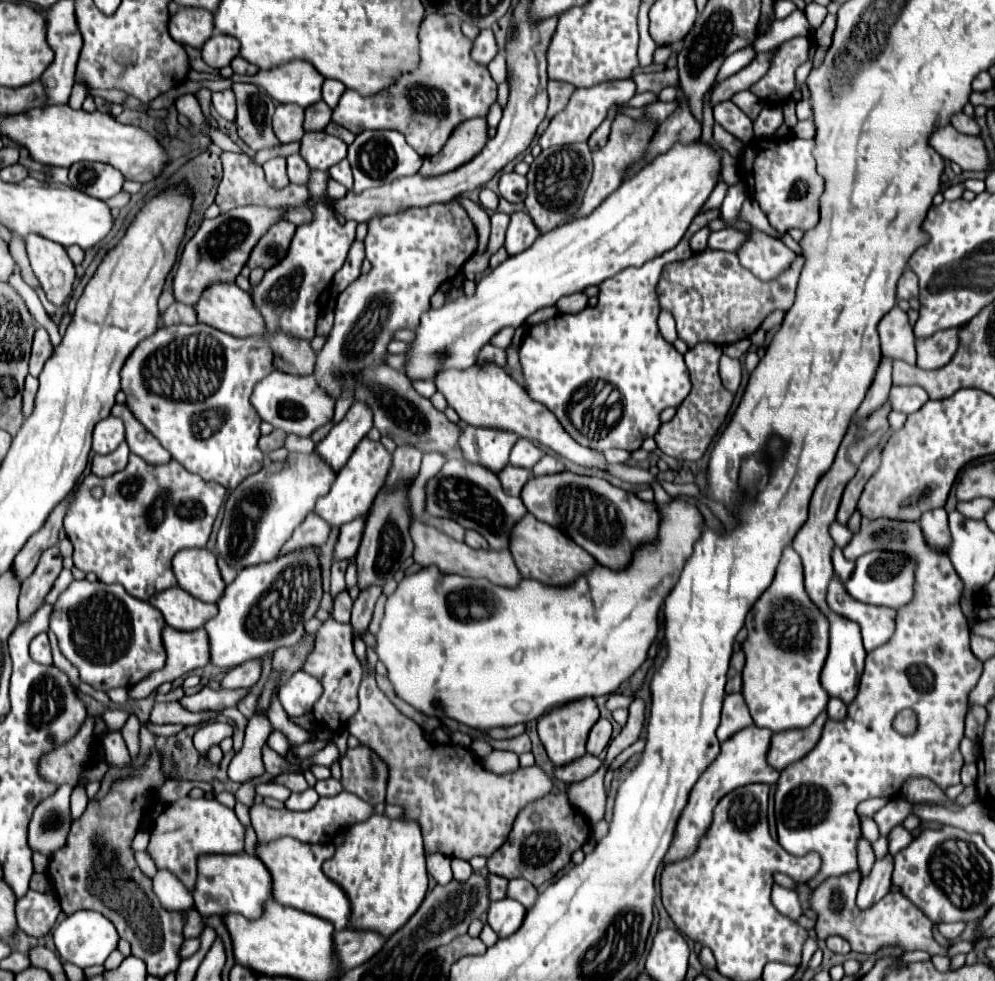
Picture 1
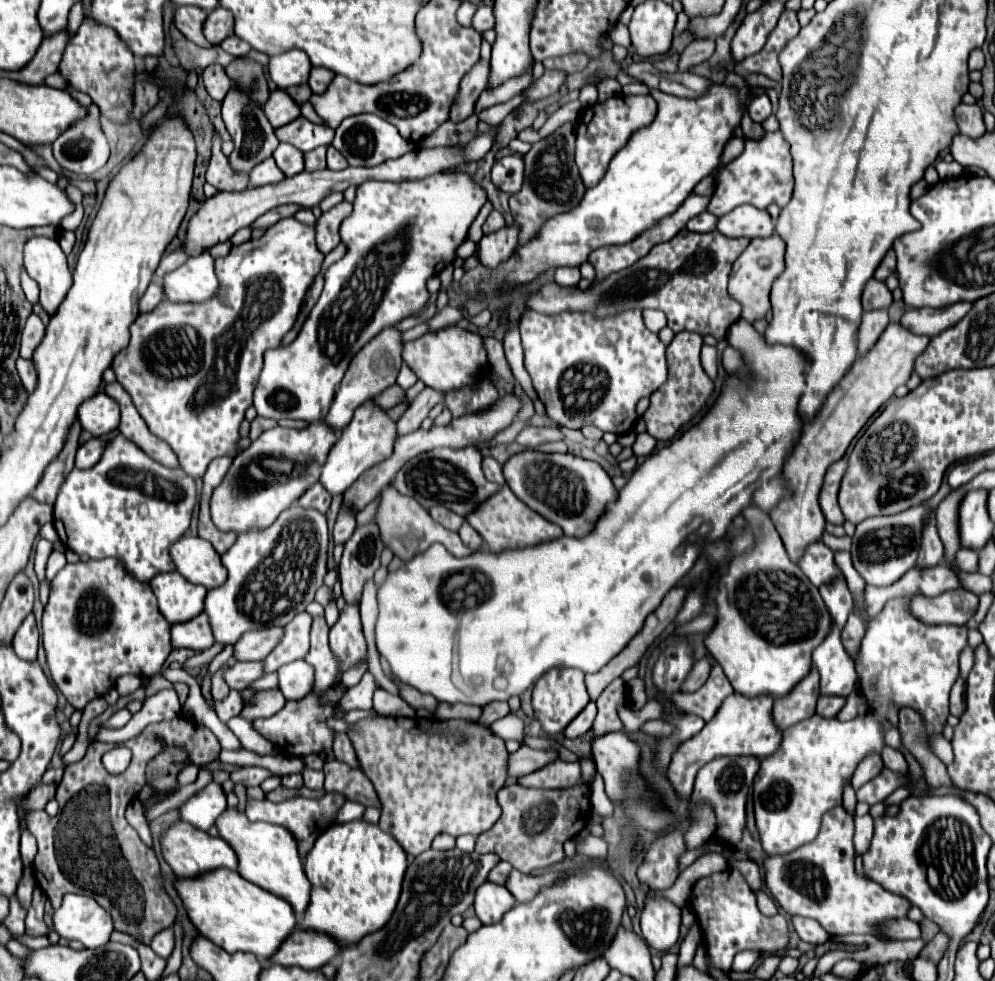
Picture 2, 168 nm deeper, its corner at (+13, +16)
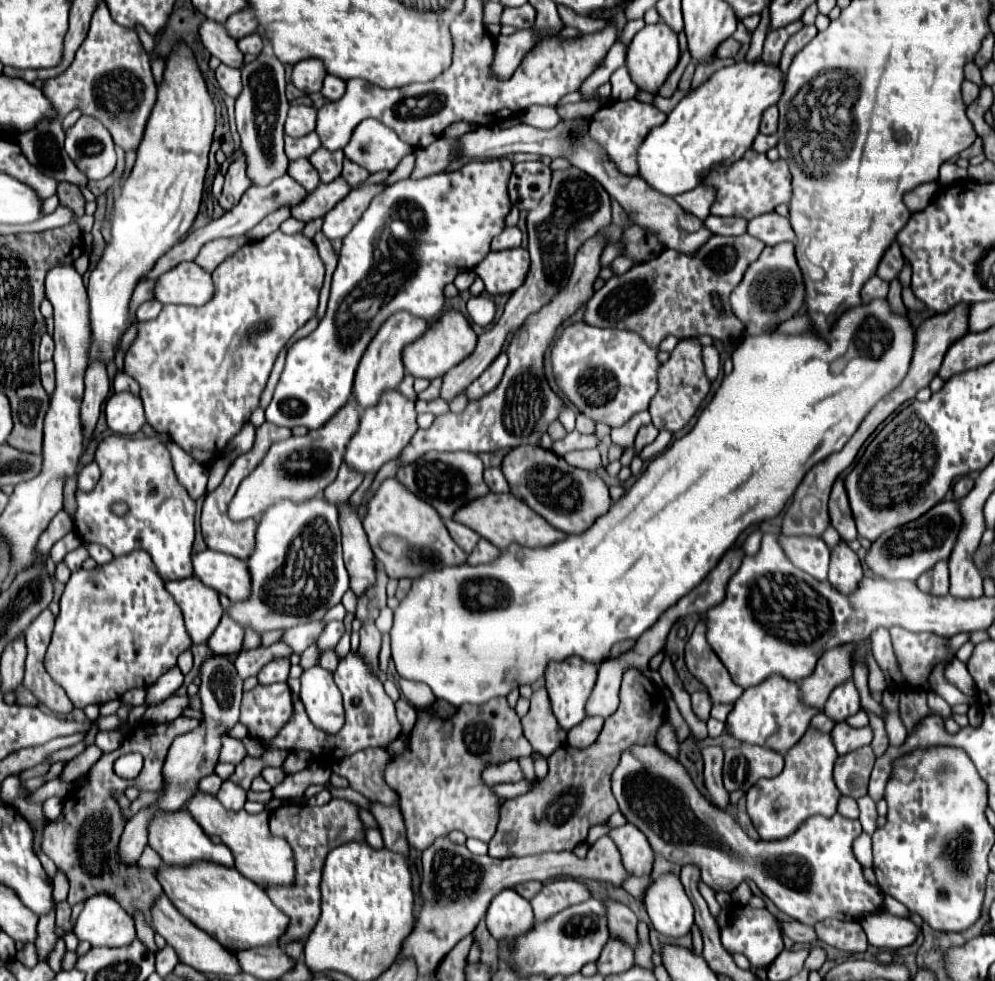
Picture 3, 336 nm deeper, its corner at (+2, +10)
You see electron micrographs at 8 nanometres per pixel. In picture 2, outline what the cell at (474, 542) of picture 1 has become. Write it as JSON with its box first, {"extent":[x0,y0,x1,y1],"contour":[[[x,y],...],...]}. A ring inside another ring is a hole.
{"extent":[459,522,483,552],"contour":[[[463,522],[461,530],[459,530],[459,536],[461,536],[463,544],[465,544],[469,550],[473,550],[473,552],[477,552],[477,550],[483,548],[483,538],[481,538],[481,536],[477,534],[477,530],[473,530],[467,522]]]}

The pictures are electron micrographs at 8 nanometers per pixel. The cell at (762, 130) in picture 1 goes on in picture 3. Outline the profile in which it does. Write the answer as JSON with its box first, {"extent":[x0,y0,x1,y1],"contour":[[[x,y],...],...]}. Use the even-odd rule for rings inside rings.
{"extent":[760,106,778,134],"contour":[[[770,106],[764,114],[762,114],[762,122],[760,122],[760,132],[762,134],[774,134],[778,128],[778,108]]]}

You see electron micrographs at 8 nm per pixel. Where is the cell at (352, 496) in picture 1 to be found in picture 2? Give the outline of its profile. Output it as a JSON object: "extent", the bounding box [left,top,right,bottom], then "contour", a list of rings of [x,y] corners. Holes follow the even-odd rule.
{"extent":[321,400,397,496],"contour":[[[367,400],[355,410],[353,420],[341,430],[341,438],[333,444],[321,472],[321,484],[325,484],[325,488],[333,496],[343,494],[367,468],[375,466],[377,462],[385,460],[389,454],[393,454],[395,440],[397,440],[395,422],[389,416],[385,416],[385,410],[373,404],[373,400]]]}

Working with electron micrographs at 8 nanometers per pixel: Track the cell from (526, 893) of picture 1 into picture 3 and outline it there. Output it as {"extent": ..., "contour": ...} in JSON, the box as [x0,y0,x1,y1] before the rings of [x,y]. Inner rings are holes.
{"extent":[530,878,590,920],"contour":[[[560,878],[560,880],[548,880],[544,882],[542,890],[536,894],[536,898],[530,900],[534,908],[536,920],[544,920],[554,916],[556,912],[580,904],[590,898],[590,890],[586,884],[574,880],[574,878]]]}

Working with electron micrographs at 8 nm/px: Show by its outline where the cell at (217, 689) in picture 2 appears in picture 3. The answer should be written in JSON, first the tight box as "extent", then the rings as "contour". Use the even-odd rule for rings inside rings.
{"extent":[234,642,290,680],"contour":[[[276,642],[270,648],[256,648],[256,650],[240,652],[238,658],[234,660],[234,666],[236,666],[236,672],[240,674],[240,678],[246,680],[252,674],[256,674],[264,664],[268,664],[268,660],[274,660],[278,656],[288,656],[288,654],[290,654],[290,650],[282,642]]]}

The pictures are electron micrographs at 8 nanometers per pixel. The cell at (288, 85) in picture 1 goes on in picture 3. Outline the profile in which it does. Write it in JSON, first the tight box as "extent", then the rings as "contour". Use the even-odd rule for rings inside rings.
{"extent":[290,58,326,94],"contour":[[[312,58],[312,60],[302,60],[302,62],[294,64],[290,80],[298,90],[312,94],[312,92],[320,92],[324,76],[326,76],[324,64],[320,64],[320,60],[316,60],[316,58]]]}

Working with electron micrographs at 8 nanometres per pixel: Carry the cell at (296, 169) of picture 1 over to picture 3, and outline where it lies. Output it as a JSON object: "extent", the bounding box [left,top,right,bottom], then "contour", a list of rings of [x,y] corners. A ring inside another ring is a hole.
{"extent":[288,158,320,192],"contour":[[[298,158],[298,160],[290,160],[290,166],[288,166],[288,174],[306,188],[306,192],[312,192],[320,180],[318,180],[318,172],[316,168],[308,162],[308,158]]]}

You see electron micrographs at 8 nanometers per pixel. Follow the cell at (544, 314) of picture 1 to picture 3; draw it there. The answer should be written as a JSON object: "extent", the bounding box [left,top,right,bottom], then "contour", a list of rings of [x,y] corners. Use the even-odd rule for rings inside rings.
{"extent":[584,234,764,346],"contour":[[[748,234],[734,236],[734,238],[712,236],[706,244],[702,244],[696,250],[696,254],[664,250],[658,258],[644,264],[636,264],[626,274],[612,276],[610,280],[606,280],[604,286],[598,292],[594,292],[594,296],[586,302],[584,320],[586,324],[596,328],[622,328],[622,330],[638,332],[650,346],[658,346],[666,334],[672,334],[678,340],[708,334],[716,340],[730,342],[736,336],[742,336],[744,324],[730,310],[728,296],[740,284],[746,268],[760,256],[762,250],[764,250],[764,242],[750,238]],[[714,298],[720,300],[720,308],[714,304]]]}

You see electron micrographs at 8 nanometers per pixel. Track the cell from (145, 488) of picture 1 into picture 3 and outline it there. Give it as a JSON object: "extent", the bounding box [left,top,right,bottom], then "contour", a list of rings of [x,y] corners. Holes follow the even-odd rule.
{"extent":[74,436,196,582],"contour":[[[108,436],[100,442],[94,460],[98,462],[102,476],[94,490],[82,492],[76,490],[76,512],[74,512],[74,532],[84,542],[94,542],[108,548],[114,558],[126,556],[134,550],[144,550],[152,556],[152,562],[164,582],[168,580],[182,580],[192,576],[192,542],[194,542],[194,514],[196,502],[186,494],[184,486],[176,480],[172,470],[170,454],[156,438],[124,438],[124,436]],[[124,502],[128,512],[124,516],[116,516],[112,512],[112,504]]]}

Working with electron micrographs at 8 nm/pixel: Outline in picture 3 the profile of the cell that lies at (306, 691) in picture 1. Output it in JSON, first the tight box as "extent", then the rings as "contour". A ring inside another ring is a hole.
{"extent":[300,666,344,734],"contour":[[[312,666],[300,676],[300,700],[314,726],[336,734],[344,724],[344,708],[340,690],[334,686],[332,674],[320,666]]]}

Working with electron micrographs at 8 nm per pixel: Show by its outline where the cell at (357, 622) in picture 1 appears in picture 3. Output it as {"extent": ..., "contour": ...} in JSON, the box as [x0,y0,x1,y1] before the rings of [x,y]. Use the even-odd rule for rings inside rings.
{"extent":[264,650,400,764],"contour":[[[350,650],[340,660],[338,670],[334,672],[334,682],[342,692],[344,710],[346,710],[346,722],[344,722],[344,726],[338,734],[326,734],[316,726],[312,726],[302,702],[296,700],[294,702],[294,714],[292,714],[290,722],[286,722],[278,730],[276,738],[266,742],[264,748],[278,748],[278,750],[288,748],[288,750],[294,750],[294,752],[306,750],[314,756],[314,760],[318,758],[318,762],[322,762],[322,764],[332,764],[334,760],[342,760],[342,758],[346,758],[346,756],[350,756],[350,754],[354,754],[362,748],[386,746],[394,738],[398,738],[400,724],[396,720],[394,702],[386,696],[382,682],[378,680],[376,672],[372,670],[372,666],[368,662],[364,662],[364,656],[358,650]]]}

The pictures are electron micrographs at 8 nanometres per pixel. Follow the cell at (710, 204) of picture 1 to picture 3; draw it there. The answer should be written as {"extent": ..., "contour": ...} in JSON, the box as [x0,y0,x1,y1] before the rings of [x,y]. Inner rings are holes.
{"extent":[752,134,778,152],"contour":[[[760,134],[756,140],[754,140],[754,144],[752,144],[752,148],[756,150],[756,152],[768,152],[772,146],[776,146],[778,144],[778,136],[776,134],[772,134],[772,136],[764,136],[764,134]]]}

